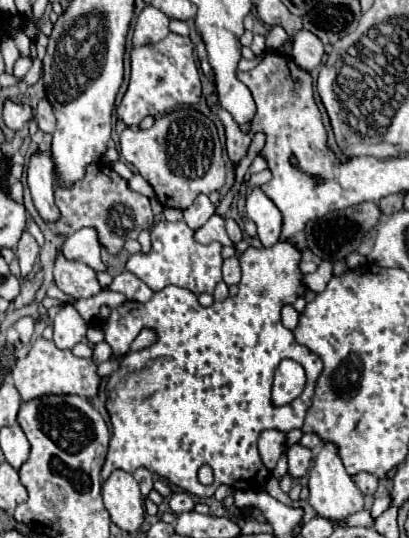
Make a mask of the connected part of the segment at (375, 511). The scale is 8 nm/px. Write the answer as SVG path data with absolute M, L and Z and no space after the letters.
M387 494L387 496L381 496L381 498L377 498L375 500L375 504L373 504L373 508L371 508L371 516L373 518L377 518L377 516L381 516L389 506L391 506L391 502L393 502L393 498L391 498L391 494Z

